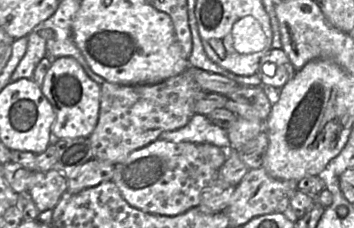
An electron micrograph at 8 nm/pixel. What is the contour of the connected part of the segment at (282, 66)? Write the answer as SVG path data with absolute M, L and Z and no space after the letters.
M271 49L258 65L257 74L265 88L281 89L293 78L296 70L283 49Z

